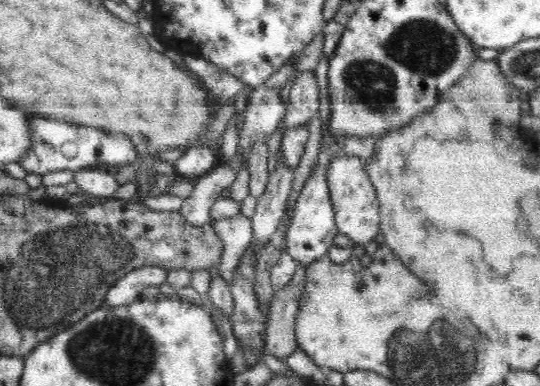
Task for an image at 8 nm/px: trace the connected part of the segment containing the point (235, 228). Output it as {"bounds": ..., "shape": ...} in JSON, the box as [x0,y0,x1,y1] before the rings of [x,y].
{"bounds":[210,213,254,286],"shape":[[[242,213],[220,220],[210,220],[223,242],[223,256],[218,264],[219,274],[224,277],[228,286],[232,286],[233,271],[247,246],[252,243],[254,231],[252,221]]]}

